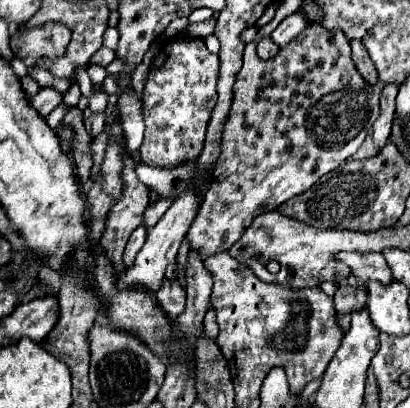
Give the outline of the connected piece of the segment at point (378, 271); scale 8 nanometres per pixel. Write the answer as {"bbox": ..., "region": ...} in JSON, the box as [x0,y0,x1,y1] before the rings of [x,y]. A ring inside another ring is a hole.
{"bbox":[335,252,393,286],"region":[[[339,252],[335,254],[335,260],[345,262],[361,286],[365,286],[367,280],[379,280],[387,284],[393,278],[385,258],[379,252]]]}

